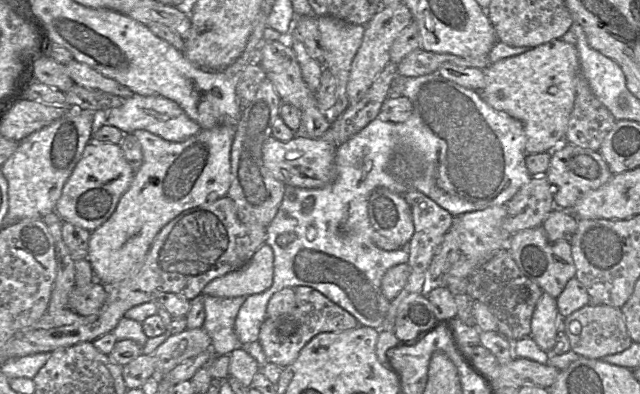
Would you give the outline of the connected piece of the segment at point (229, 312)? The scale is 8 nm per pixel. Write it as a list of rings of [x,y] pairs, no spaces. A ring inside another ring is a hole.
[[[204,295],[205,321],[202,328],[212,339],[211,350],[214,355],[229,355],[242,346],[234,325],[246,299],[247,296],[223,298]]]

